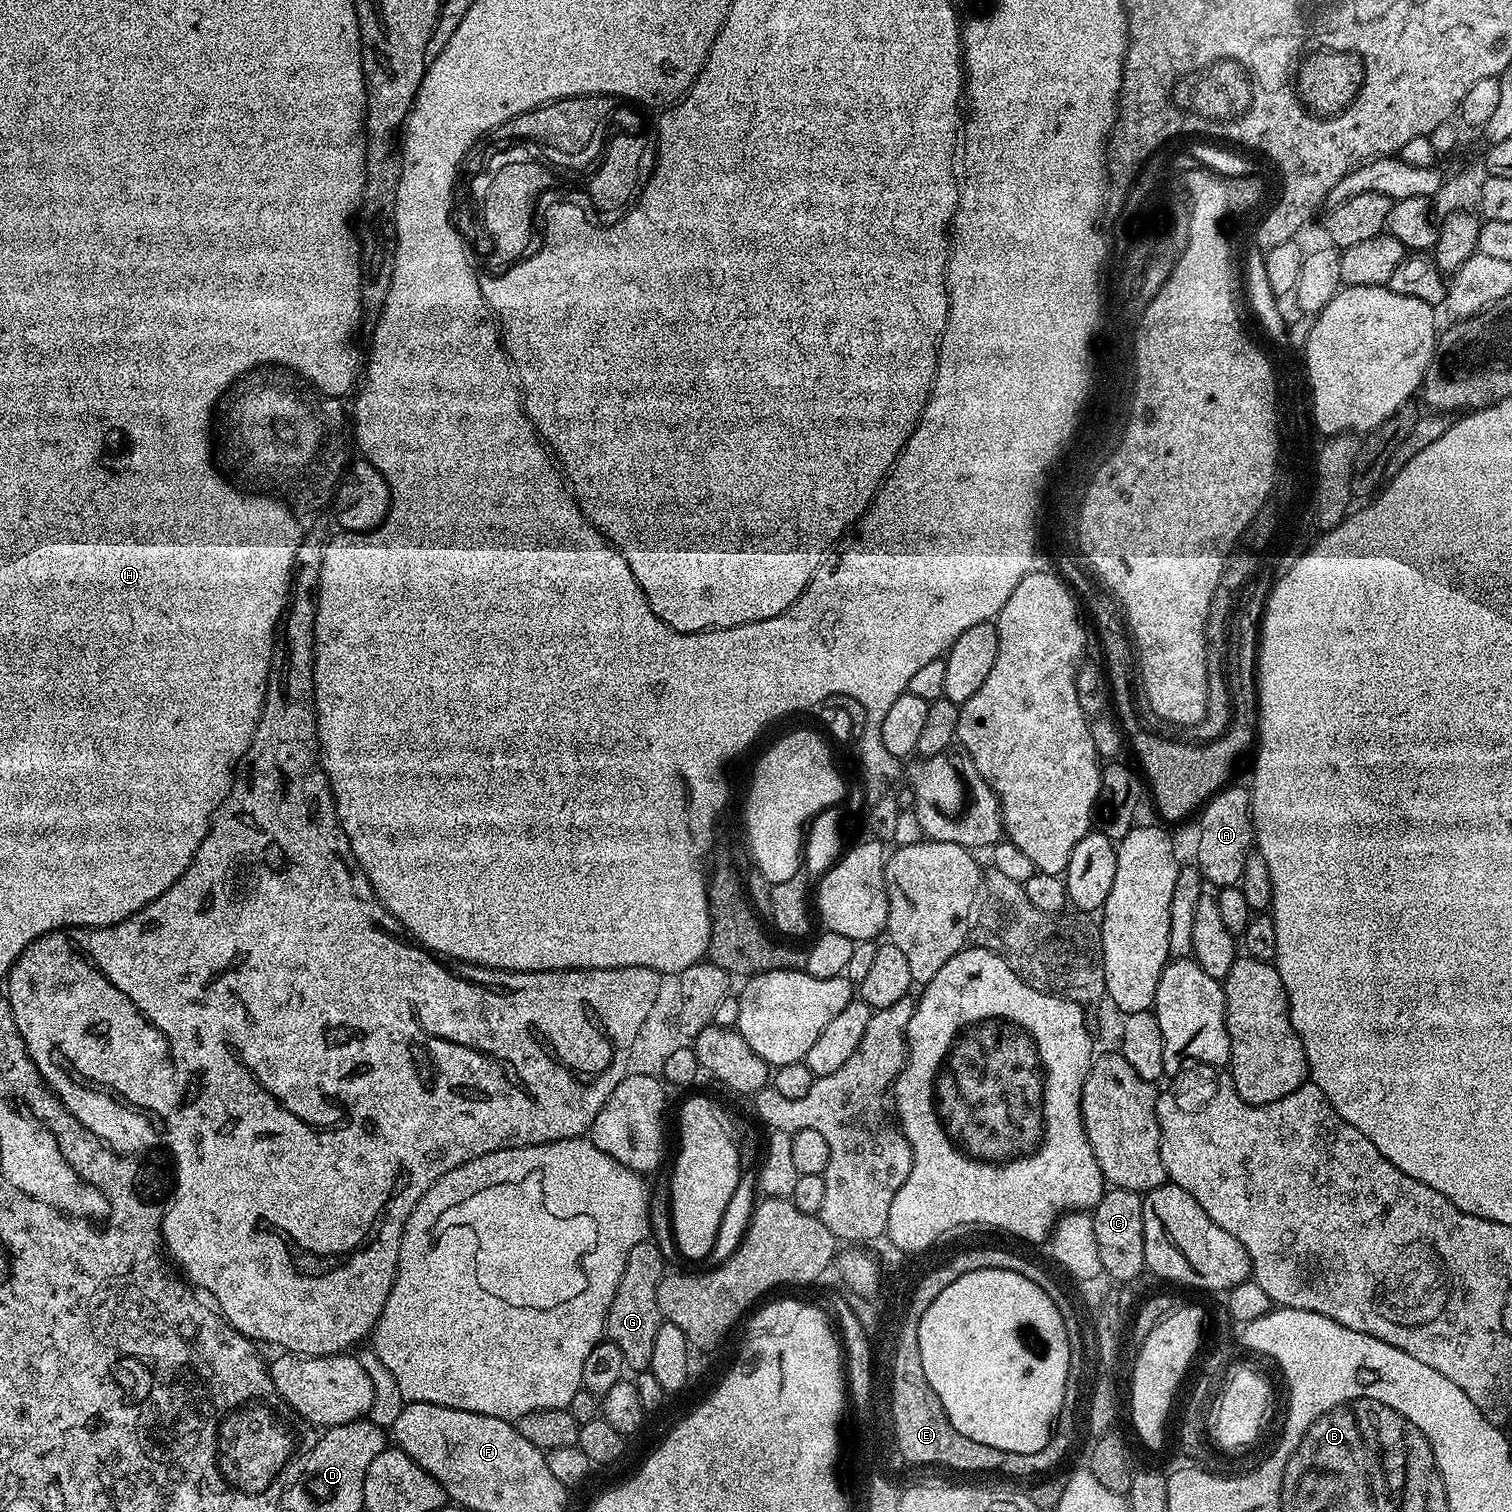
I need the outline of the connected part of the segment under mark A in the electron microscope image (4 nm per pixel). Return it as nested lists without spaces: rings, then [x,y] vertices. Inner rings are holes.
[[[1225,786],[1203,805],[1204,821],[1200,824],[1200,837],[1196,840],[1194,863],[1213,889],[1237,887],[1246,866],[1246,858],[1254,848],[1252,831],[1252,798],[1247,787]]]

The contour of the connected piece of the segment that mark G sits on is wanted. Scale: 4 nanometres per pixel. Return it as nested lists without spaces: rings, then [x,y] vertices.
[[[651,1239],[638,1242],[638,1246],[630,1250],[630,1258],[626,1258],[626,1270],[622,1270],[614,1302],[610,1302],[606,1336],[616,1343],[618,1350],[622,1350],[624,1363],[633,1373],[645,1371],[650,1354],[654,1354],[654,1337],[658,1335],[658,1326],[662,1323],[658,1310],[658,1282],[662,1282],[666,1275],[664,1264],[666,1257],[655,1242]]]

